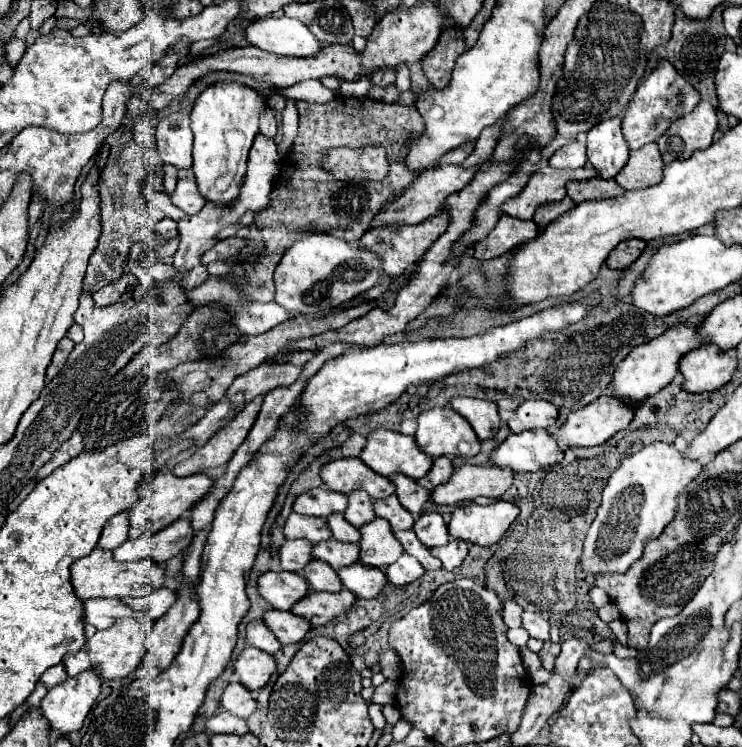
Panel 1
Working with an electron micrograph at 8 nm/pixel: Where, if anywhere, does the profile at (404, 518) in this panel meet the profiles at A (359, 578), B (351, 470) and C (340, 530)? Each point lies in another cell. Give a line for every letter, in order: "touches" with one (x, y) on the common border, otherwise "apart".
A: apart
B: touches (385, 497)
C: apart

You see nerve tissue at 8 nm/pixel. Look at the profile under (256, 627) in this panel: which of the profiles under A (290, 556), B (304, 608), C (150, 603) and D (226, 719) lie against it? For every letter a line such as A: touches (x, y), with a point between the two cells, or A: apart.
A: apart
B: apart
C: apart
D: apart

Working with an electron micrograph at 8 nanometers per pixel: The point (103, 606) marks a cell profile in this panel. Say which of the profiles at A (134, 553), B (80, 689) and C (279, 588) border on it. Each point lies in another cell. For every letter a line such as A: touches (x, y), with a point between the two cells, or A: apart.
A: apart
B: apart
C: apart

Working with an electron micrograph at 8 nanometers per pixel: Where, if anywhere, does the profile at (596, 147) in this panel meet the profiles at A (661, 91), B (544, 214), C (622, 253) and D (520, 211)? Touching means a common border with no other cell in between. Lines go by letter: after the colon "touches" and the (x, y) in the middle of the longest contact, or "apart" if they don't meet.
A: touches (623, 135)
B: apart
C: apart
D: touches (593, 168)

